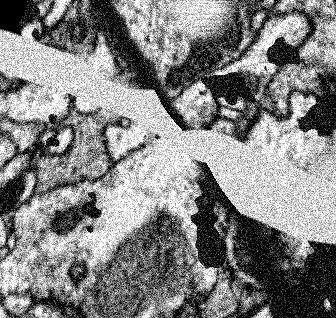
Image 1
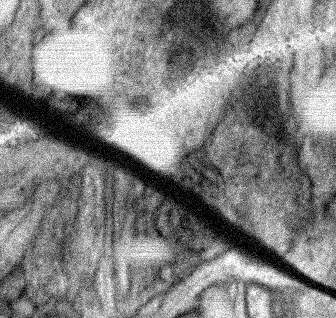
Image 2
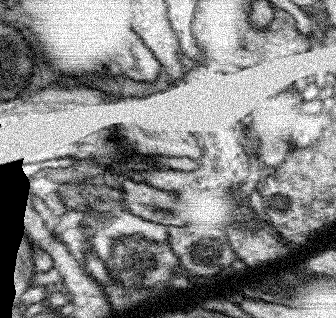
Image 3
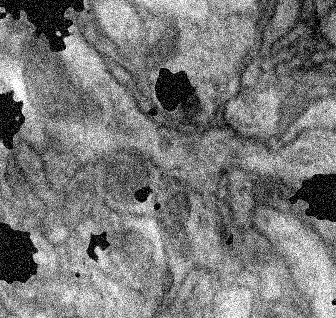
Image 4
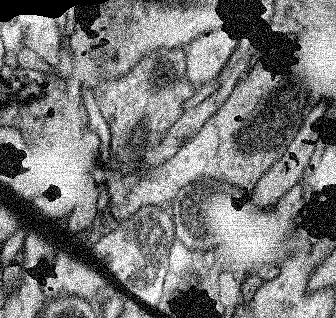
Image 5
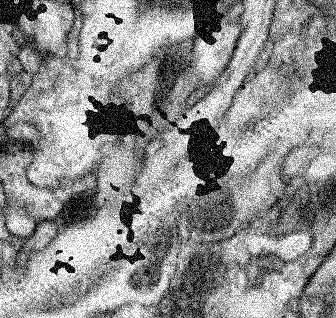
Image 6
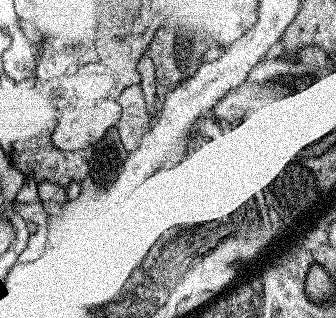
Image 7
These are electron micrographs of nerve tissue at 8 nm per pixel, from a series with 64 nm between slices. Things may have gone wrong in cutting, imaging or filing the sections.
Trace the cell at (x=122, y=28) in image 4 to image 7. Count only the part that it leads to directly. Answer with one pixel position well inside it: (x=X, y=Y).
(x=231, y=9)

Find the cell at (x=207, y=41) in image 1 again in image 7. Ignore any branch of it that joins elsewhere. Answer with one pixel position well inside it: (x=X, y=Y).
(x=175, y=48)

